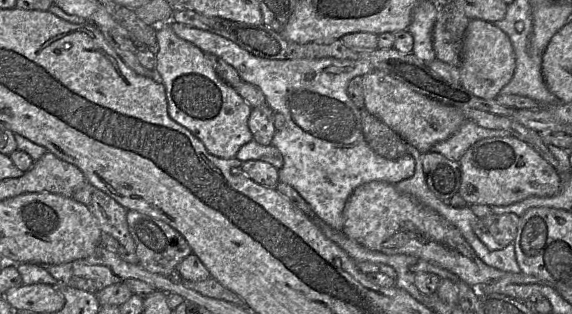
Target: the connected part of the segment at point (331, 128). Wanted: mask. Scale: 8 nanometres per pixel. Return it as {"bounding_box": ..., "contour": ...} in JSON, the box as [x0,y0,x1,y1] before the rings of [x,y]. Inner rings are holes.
{"bounding_box":[170,21,415,230],"contour":[[[170,21],[175,34],[201,49],[206,55],[214,55],[231,65],[243,82],[258,87],[264,94],[266,104],[285,118],[284,127],[275,132],[271,145],[276,147],[283,157],[283,166],[279,171],[279,181],[295,189],[309,204],[314,213],[328,226],[342,230],[343,211],[353,191],[362,184],[382,181],[396,185],[411,178],[415,173],[415,159],[406,154],[396,160],[388,160],[377,155],[367,144],[361,123],[361,111],[354,105],[347,93],[351,79],[374,71],[374,67],[365,60],[340,60],[335,58],[272,60],[255,56],[231,40],[220,35]]]}

